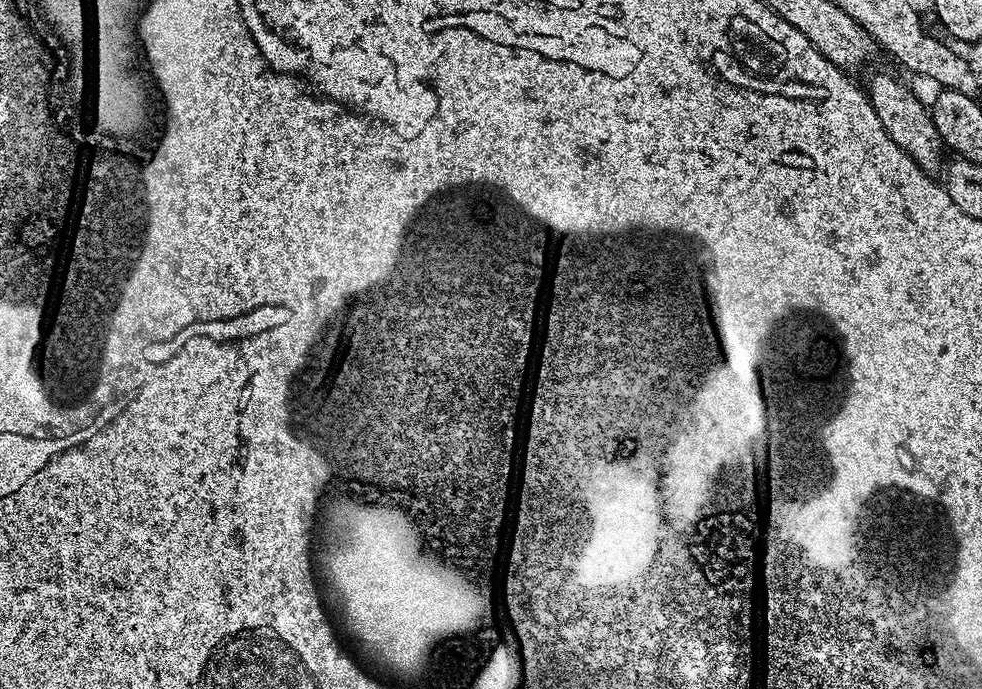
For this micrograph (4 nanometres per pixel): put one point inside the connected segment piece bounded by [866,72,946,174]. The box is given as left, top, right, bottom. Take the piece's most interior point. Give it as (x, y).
(909, 122)

